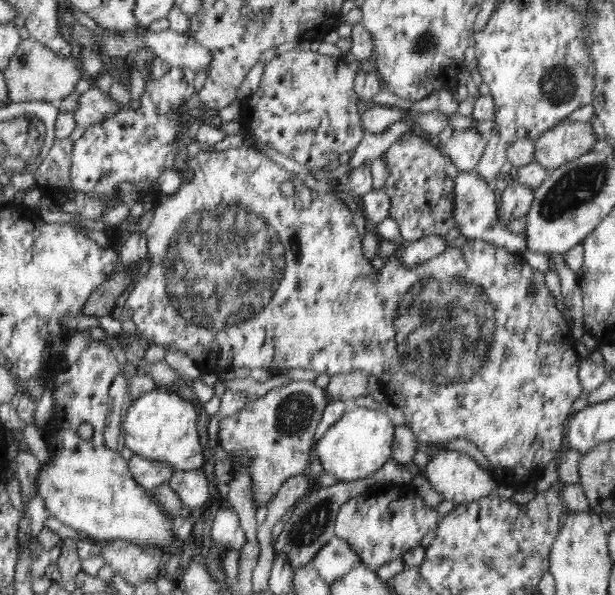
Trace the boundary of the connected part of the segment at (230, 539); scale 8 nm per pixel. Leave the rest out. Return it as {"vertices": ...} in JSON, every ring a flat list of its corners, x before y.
{"vertices":[[231,507,216,508,213,516,215,520,211,524,212,531,210,533,214,544,241,550,247,544,248,539,247,536,245,536,245,531,243,527,241,527,239,517,236,515,234,509,231,509]]}

